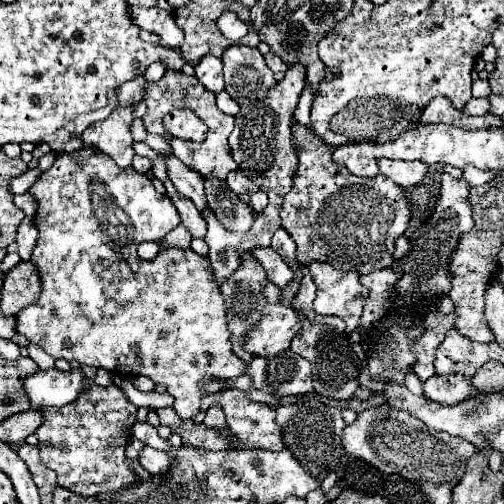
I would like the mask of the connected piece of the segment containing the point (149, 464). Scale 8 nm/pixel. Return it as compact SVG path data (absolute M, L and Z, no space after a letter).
M144 446L140 450L140 458L138 458L140 466L146 468L150 474L164 474L170 466L170 454L168 452L160 452L154 450L150 446Z

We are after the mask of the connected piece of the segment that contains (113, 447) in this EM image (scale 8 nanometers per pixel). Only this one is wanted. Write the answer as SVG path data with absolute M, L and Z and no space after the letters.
M90 382L88 400L76 400L62 408L40 408L42 426L36 428L42 462L56 472L58 486L82 496L114 492L134 484L138 476L126 464L126 442L134 426L134 404L116 384L96 386Z

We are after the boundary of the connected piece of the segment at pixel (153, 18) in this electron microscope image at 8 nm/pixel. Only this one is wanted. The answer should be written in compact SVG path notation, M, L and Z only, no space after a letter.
M132 8L132 18L142 30L158 34L164 46L178 48L184 42L184 34L176 26L174 16L162 8Z

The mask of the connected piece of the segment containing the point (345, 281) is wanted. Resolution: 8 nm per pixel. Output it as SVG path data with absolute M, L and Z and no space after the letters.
M312 262L308 270L318 286L314 310L316 314L338 316L346 322L346 332L350 334L362 316L368 290L360 284L356 272L342 272L326 262Z

